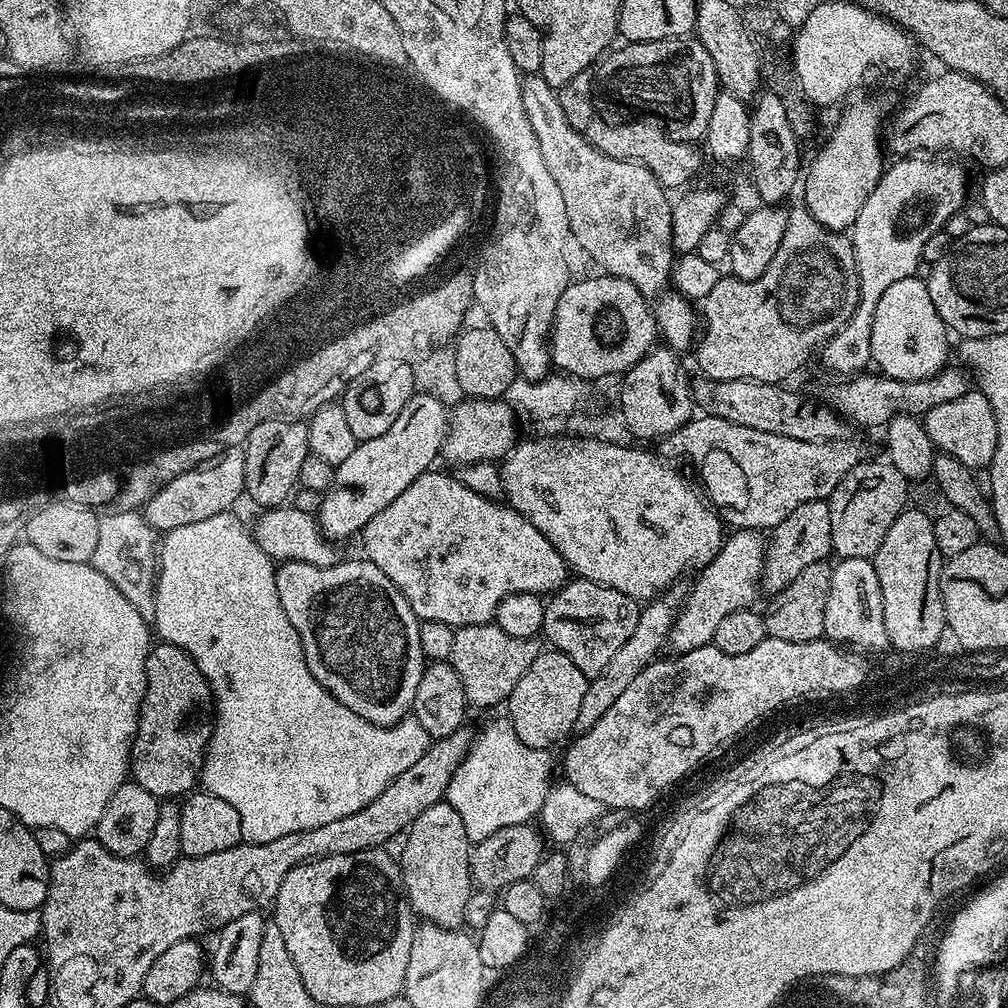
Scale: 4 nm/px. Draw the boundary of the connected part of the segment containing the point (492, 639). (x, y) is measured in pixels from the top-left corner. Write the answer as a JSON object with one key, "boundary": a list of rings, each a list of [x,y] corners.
{"boundary":[[[495,622],[467,624],[465,628],[455,629],[453,636],[450,663],[458,678],[462,678],[462,690],[473,709],[503,705],[514,686],[518,686],[518,678],[530,670],[530,662],[534,662],[542,650],[539,639],[514,638],[514,634],[506,634],[506,630],[502,630]]]}

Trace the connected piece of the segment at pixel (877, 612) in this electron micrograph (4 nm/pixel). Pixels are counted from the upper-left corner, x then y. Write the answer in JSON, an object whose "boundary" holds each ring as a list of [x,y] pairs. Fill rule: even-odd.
{"boundary":[[[869,558],[837,559],[830,574],[830,594],[826,594],[824,636],[837,646],[864,649],[880,654],[887,649],[883,627],[882,586],[878,586],[876,565]]]}

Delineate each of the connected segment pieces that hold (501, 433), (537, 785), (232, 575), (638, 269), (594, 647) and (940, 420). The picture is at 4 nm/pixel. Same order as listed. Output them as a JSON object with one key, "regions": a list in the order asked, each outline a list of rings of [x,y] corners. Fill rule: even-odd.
{"regions":[[[[464,398],[461,401],[456,409],[451,409],[448,417],[447,432],[444,436],[442,449],[443,459],[448,459],[452,466],[477,464],[483,460],[503,461],[504,457],[518,443],[518,435],[516,436],[517,413],[503,399],[475,400]]],[[[506,716],[494,719],[475,735],[471,750],[454,772],[445,796],[446,802],[454,806],[462,817],[462,826],[466,826],[469,841],[479,842],[490,838],[490,834],[498,834],[498,830],[506,830],[506,826],[518,826],[537,819],[546,794],[552,787],[552,760],[549,755],[551,753],[547,749],[530,747],[522,742]]],[[[231,511],[216,514],[206,521],[193,522],[188,526],[171,529],[163,533],[158,544],[158,575],[154,606],[155,635],[157,632],[160,635],[157,637],[163,643],[178,646],[186,650],[190,658],[194,658],[198,670],[202,670],[214,697],[212,737],[208,739],[204,765],[200,767],[199,783],[203,791],[223,798],[225,802],[230,802],[230,806],[234,806],[234,810],[238,810],[242,818],[242,837],[250,844],[269,844],[285,837],[286,834],[323,826],[326,822],[337,821],[338,818],[362,810],[362,806],[374,802],[374,798],[378,798],[378,794],[382,794],[382,790],[386,790],[386,786],[390,786],[390,782],[394,782],[394,778],[398,778],[402,770],[410,770],[410,766],[414,766],[414,762],[418,762],[418,758],[422,758],[422,754],[428,752],[430,743],[426,730],[422,730],[422,726],[414,718],[402,719],[390,728],[366,722],[366,718],[358,718],[354,710],[346,710],[346,706],[342,706],[342,702],[338,702],[338,698],[329,694],[318,682],[318,678],[310,674],[310,666],[306,662],[306,654],[302,650],[298,630],[290,626],[290,618],[286,618],[286,610],[282,610],[282,602],[278,602],[276,570],[277,565],[258,546],[255,535]]],[[[528,74],[520,81],[520,93],[522,94],[522,106],[524,107],[524,115],[530,122],[530,126],[534,130],[534,134],[538,138],[538,142],[542,146],[542,158],[546,158],[546,166],[550,170],[550,174],[554,174],[554,182],[558,182],[558,190],[562,190],[562,202],[566,202],[566,218],[572,224],[571,228],[576,228],[576,236],[580,236],[580,244],[584,244],[584,248],[588,248],[588,252],[592,252],[592,256],[596,256],[596,260],[600,260],[600,264],[604,264],[604,268],[612,268],[614,272],[624,272],[624,280],[628,280],[644,295],[645,300],[650,302],[652,317],[656,320],[656,326],[659,335],[662,337],[663,343],[671,348],[677,354],[684,354],[684,351],[693,347],[694,341],[698,336],[698,312],[685,296],[679,294],[671,294],[667,296],[664,291],[669,291],[670,281],[672,279],[672,270],[674,267],[674,247],[672,245],[672,205],[669,193],[664,185],[658,182],[658,178],[654,178],[654,174],[646,165],[640,164],[637,160],[619,160],[618,158],[610,158],[606,154],[602,154],[596,147],[588,141],[587,135],[583,131],[578,130],[577,125],[572,124],[566,118],[564,107],[560,104],[560,97],[557,89],[552,88],[546,82],[546,78],[539,74]]],[[[579,578],[569,579],[556,592],[547,597],[544,605],[544,626],[542,636],[545,641],[549,640],[551,647],[555,651],[566,654],[578,670],[586,677],[599,676],[602,670],[606,670],[606,662],[614,658],[614,653],[626,643],[626,638],[634,634],[634,626],[638,626],[641,605],[635,600],[631,600],[626,594],[622,594],[613,588],[607,588],[601,584],[595,584],[589,580]]],[[[969,390],[962,398],[954,398],[954,402],[934,406],[922,417],[922,423],[937,453],[958,458],[958,462],[973,470],[987,469],[992,463],[998,426],[990,402],[978,390]]]]}

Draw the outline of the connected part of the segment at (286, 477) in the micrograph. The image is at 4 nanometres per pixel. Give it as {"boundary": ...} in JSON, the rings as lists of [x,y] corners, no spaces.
{"boundary":[[[274,419],[256,428],[244,454],[244,492],[248,493],[261,509],[279,508],[298,487],[298,474],[302,462],[308,457],[308,425],[304,420]]]}

